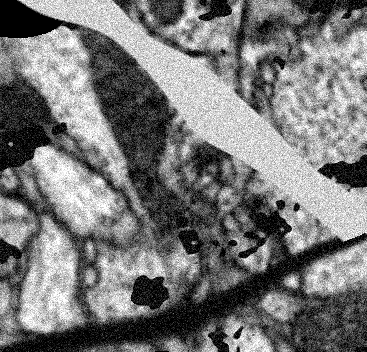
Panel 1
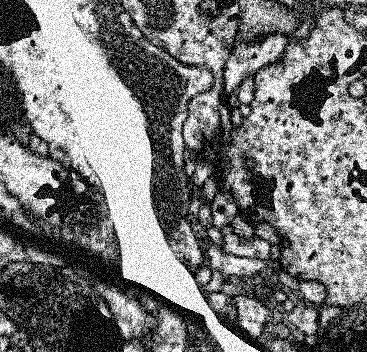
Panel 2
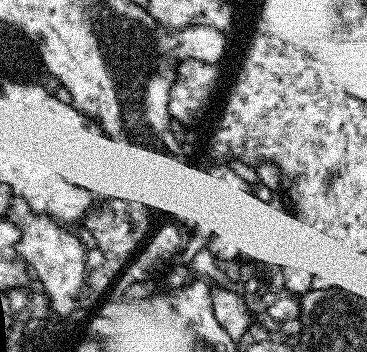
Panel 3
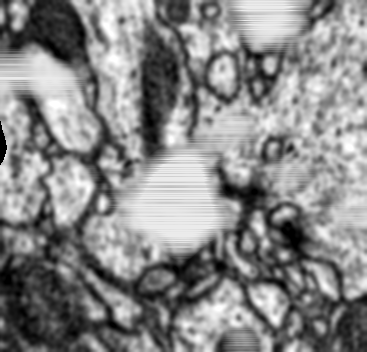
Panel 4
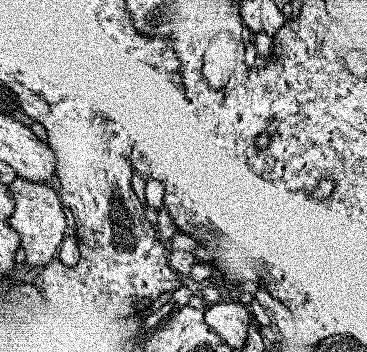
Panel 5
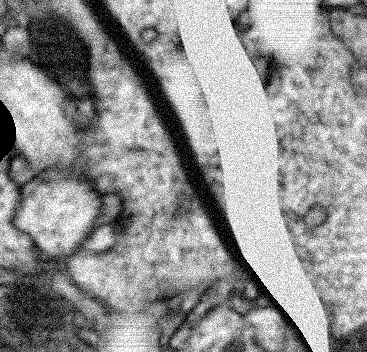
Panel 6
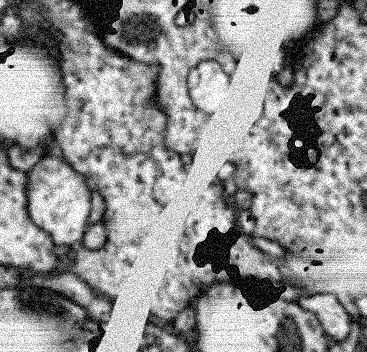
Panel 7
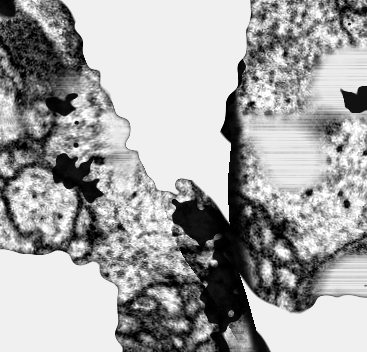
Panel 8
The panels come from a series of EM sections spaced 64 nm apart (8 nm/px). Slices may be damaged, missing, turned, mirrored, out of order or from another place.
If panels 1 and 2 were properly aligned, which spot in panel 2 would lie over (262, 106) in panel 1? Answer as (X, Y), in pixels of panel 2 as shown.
(238, 128)

